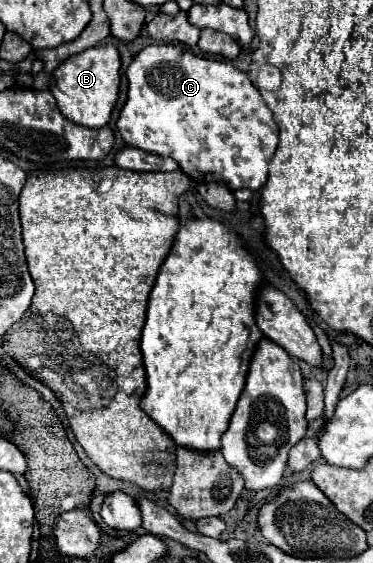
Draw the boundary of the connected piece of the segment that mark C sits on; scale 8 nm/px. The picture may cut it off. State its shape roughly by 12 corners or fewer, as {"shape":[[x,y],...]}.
{"shape":[[173,44],[125,74],[117,130],[197,184],[265,186],[279,142],[247,74]]}

